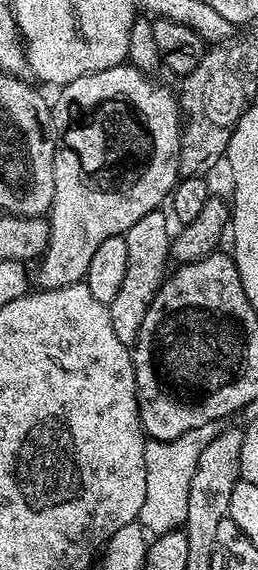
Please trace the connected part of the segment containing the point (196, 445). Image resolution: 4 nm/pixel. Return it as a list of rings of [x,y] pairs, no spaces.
[[[222,420],[199,425],[181,437],[159,442],[147,440],[145,447],[145,500],[137,521],[151,535],[163,535],[182,526],[188,515],[189,484],[201,451],[225,430]]]

